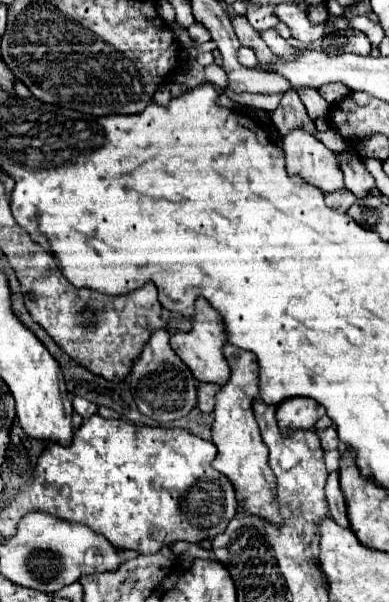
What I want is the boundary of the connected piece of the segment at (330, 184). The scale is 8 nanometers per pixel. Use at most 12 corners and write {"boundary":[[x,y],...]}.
{"boundary":[[304,128],[280,136],[288,174],[344,188],[336,154]]}

